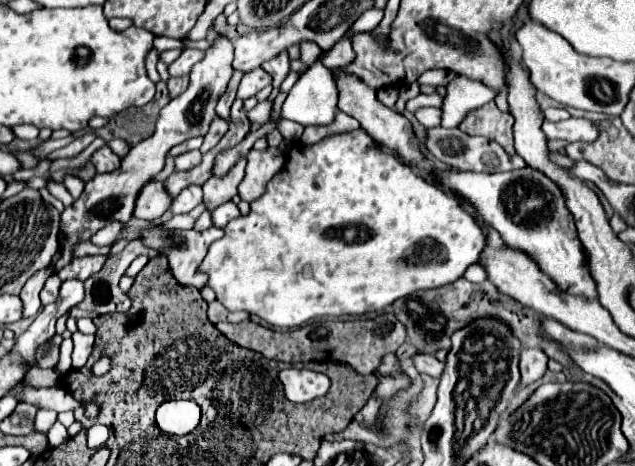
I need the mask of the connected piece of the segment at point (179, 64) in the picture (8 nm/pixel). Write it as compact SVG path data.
M182 50L182 54L168 66L170 76L186 76L190 68L204 58L202 50Z

